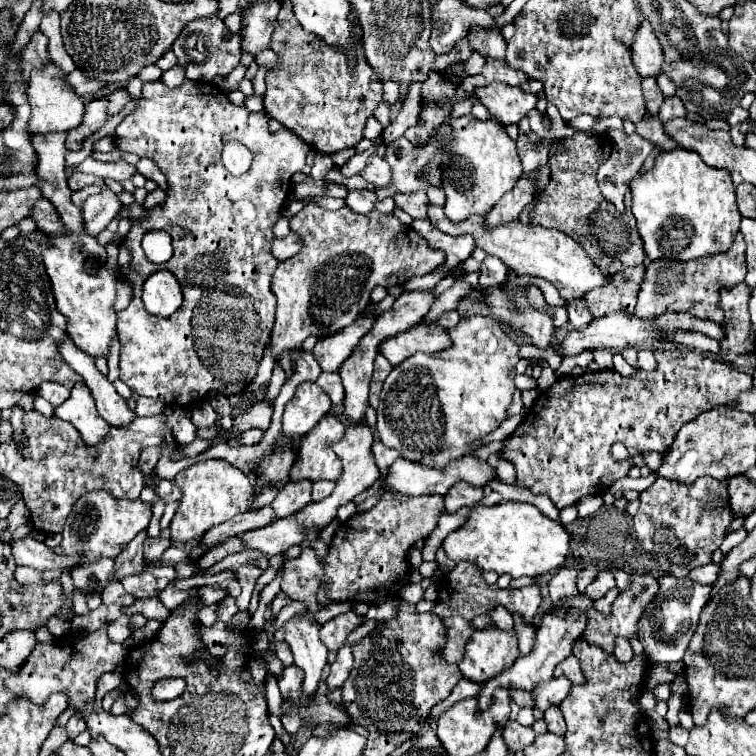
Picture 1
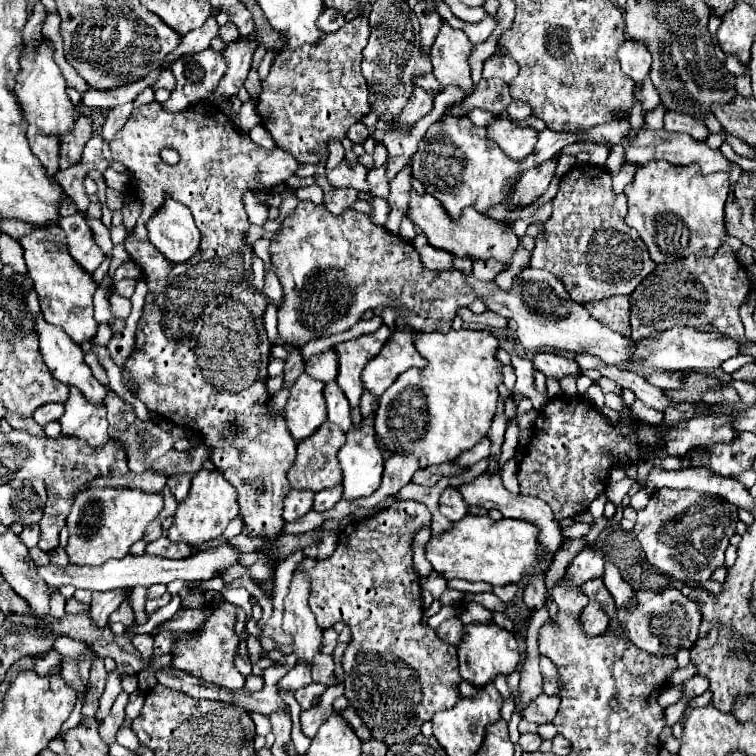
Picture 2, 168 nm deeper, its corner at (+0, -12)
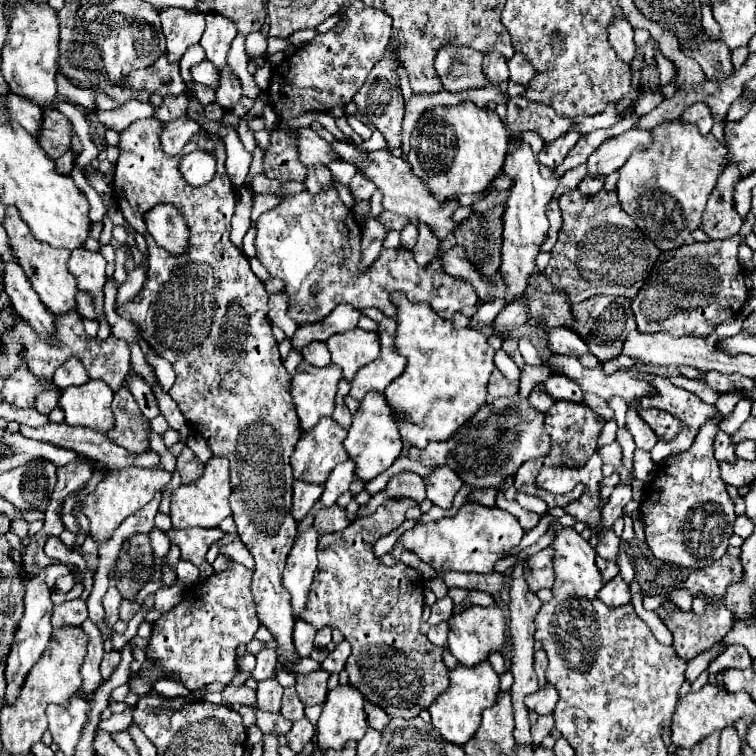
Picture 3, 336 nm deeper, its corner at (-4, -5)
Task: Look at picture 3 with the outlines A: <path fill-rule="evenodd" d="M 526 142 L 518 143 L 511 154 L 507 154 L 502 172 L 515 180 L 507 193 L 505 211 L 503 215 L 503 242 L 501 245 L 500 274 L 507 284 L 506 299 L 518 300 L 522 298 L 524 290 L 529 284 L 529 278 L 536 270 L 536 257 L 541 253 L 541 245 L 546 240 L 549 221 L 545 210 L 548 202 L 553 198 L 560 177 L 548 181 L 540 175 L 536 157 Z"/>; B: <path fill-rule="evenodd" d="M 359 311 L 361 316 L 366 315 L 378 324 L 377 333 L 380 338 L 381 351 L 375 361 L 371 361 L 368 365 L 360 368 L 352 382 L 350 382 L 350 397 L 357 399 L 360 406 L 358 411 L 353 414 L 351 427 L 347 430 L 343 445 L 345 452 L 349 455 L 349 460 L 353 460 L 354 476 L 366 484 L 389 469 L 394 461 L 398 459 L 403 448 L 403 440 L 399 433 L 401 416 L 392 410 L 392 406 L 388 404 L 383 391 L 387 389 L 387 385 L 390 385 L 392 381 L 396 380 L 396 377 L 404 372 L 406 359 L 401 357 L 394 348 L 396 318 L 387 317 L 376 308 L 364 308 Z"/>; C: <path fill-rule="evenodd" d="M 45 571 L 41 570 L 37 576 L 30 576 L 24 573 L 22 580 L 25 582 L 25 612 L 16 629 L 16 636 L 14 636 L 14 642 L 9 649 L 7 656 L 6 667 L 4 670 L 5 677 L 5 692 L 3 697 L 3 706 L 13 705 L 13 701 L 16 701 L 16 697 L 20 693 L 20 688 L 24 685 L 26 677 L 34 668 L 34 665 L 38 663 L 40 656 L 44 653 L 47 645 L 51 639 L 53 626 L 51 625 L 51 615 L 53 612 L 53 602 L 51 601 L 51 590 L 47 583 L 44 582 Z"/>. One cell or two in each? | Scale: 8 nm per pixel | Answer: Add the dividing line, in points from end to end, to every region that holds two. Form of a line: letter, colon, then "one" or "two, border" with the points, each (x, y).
A: one
B: two, border (382, 393), (369, 391), (361, 401)
C: one

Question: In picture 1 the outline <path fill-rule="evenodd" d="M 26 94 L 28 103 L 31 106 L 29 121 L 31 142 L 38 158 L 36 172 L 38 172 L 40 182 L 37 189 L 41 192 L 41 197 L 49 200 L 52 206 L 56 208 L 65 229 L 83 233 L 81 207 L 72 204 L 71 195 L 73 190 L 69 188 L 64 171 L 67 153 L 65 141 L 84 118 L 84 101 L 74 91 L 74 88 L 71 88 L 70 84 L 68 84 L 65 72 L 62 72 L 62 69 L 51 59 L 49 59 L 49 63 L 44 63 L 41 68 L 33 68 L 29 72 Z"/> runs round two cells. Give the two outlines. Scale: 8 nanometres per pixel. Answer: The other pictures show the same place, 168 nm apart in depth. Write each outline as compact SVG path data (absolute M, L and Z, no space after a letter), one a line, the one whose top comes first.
M49 59L41 68L29 72L26 90L28 103L31 106L29 129L31 134L64 132L70 134L84 118L84 101L67 82L67 75L55 62Z
M48 132L48 133L37 133L31 134L31 142L34 147L34 151L37 154L38 163L36 165L36 172L38 172L38 180L40 180L37 185L37 189L41 192L41 197L46 198L49 202L52 203L52 206L56 208L56 212L58 212L58 216L64 224L65 229L71 229L71 231L76 231L78 233L83 233L83 223L81 219L81 207L76 207L72 204L72 191L69 188L69 184L67 183L67 178L64 175L65 171L65 156L67 153L67 148L65 146L65 141L69 138L69 134L64 132Z

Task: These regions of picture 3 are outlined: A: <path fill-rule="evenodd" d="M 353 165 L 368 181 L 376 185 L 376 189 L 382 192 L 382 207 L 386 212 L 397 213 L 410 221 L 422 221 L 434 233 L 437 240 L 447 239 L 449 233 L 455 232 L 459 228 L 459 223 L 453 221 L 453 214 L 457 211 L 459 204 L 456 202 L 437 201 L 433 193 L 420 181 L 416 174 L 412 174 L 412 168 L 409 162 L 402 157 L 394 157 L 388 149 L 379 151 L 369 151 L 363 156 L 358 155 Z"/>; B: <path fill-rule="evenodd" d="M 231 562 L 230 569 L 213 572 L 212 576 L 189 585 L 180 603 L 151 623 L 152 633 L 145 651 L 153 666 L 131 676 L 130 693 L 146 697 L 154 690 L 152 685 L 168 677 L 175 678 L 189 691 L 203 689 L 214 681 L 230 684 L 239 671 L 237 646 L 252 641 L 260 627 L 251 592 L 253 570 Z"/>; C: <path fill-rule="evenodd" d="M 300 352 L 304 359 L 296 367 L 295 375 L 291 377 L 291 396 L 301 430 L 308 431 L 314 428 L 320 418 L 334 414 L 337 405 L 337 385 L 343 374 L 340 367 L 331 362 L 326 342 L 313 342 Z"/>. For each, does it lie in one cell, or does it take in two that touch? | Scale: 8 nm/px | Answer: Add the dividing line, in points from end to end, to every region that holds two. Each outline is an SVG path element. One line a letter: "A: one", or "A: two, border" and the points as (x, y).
A: one
B: one
C: two, border (302, 360), (321, 367), (331, 362)

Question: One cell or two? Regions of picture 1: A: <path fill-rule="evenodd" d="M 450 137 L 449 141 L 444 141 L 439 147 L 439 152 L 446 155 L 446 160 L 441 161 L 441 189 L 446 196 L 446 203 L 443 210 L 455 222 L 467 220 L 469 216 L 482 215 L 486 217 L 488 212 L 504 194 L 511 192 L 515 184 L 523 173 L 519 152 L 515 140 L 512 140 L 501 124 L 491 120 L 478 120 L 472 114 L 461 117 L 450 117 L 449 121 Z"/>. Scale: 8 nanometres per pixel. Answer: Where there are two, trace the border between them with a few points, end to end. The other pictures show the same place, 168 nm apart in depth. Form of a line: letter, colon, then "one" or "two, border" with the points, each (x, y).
A: one

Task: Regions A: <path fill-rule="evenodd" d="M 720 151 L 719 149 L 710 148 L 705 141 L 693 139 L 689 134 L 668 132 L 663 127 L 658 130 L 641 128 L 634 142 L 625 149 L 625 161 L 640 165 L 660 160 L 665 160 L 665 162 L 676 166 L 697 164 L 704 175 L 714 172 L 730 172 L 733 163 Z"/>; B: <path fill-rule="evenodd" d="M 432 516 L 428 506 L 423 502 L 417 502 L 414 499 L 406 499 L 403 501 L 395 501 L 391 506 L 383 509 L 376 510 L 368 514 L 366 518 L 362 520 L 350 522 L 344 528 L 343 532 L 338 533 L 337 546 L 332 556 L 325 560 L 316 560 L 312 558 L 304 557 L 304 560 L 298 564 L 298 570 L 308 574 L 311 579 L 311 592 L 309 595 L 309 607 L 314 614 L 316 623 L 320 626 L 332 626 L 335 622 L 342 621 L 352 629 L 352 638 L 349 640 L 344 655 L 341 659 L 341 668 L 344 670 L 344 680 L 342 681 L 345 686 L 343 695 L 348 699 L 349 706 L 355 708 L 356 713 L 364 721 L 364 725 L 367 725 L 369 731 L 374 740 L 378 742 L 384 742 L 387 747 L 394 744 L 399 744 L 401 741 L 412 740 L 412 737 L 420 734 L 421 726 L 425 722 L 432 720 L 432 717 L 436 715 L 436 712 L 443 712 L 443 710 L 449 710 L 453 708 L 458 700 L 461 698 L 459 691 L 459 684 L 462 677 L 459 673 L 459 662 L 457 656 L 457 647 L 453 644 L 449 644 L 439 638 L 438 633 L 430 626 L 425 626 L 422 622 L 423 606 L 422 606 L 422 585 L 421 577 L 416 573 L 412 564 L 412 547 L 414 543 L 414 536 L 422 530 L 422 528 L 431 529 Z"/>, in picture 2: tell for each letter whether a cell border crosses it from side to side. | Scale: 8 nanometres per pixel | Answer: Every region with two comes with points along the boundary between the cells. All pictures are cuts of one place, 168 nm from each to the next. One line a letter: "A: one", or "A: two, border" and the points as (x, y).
A: one
B: one

